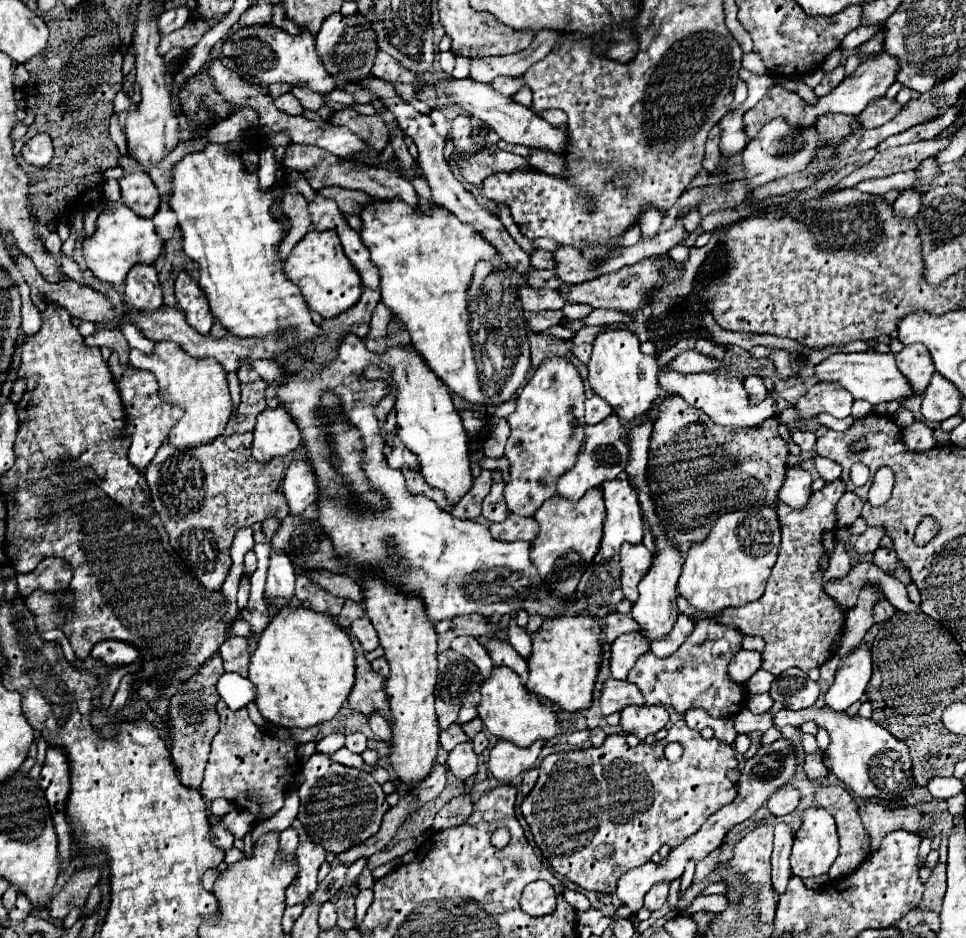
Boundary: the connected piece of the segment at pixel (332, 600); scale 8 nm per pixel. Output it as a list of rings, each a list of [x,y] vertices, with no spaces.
[[[300,574],[298,580],[296,580],[296,598],[316,610],[316,612],[324,612],[324,614],[330,614],[330,616],[338,616],[342,606],[344,606],[344,598],[338,598],[330,592],[326,592],[324,588],[320,588],[308,574]]]

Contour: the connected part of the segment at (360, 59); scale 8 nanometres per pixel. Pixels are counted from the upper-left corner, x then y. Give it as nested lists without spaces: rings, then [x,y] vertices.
[[[336,12],[324,20],[322,30],[316,36],[316,52],[320,52],[324,66],[328,68],[328,72],[332,72],[334,78],[338,80],[364,78],[364,76],[370,76],[370,70],[374,66],[374,58],[378,52],[376,32],[372,30],[368,18],[360,14],[344,16],[342,12]]]

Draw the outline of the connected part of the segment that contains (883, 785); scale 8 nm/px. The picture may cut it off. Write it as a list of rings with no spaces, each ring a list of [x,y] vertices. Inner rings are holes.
[[[812,706],[800,712],[792,710],[780,710],[772,716],[774,726],[786,726],[786,724],[802,724],[802,720],[812,720],[820,728],[824,728],[830,734],[830,746],[824,752],[824,764],[826,768],[840,778],[858,798],[882,798],[890,802],[908,800],[912,794],[912,764],[908,756],[908,746],[902,740],[896,740],[892,734],[888,734],[880,724],[868,718],[860,718],[858,714],[848,716],[846,712],[836,712],[832,708]]]

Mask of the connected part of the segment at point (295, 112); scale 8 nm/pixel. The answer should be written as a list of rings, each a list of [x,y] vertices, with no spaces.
[[[288,92],[288,94],[282,94],[280,98],[276,98],[276,100],[274,100],[274,106],[276,106],[280,112],[288,114],[288,116],[300,116],[300,114],[304,112],[302,104],[300,104],[290,92]]]

